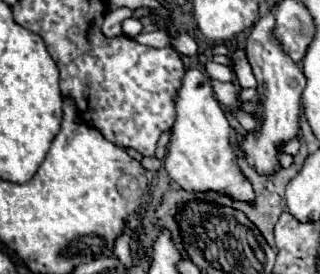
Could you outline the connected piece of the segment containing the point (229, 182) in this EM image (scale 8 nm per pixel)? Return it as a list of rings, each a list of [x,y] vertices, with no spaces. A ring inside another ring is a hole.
[[[199,68],[185,70],[181,86],[175,92],[175,122],[171,128],[169,150],[163,162],[167,174],[189,192],[215,190],[229,194],[235,200],[253,202],[253,188],[237,168],[237,156],[229,144],[229,132],[231,126],[223,106],[215,98],[211,78]]]

